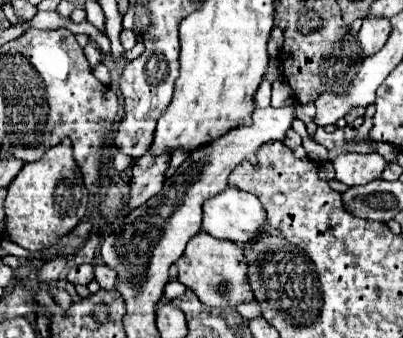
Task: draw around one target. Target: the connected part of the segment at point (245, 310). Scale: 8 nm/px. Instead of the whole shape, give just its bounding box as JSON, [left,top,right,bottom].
[236,300,262,318]

